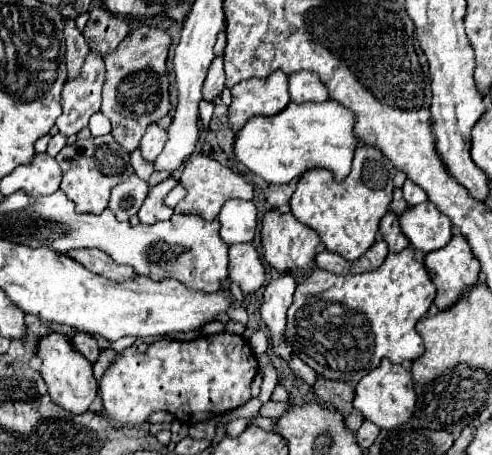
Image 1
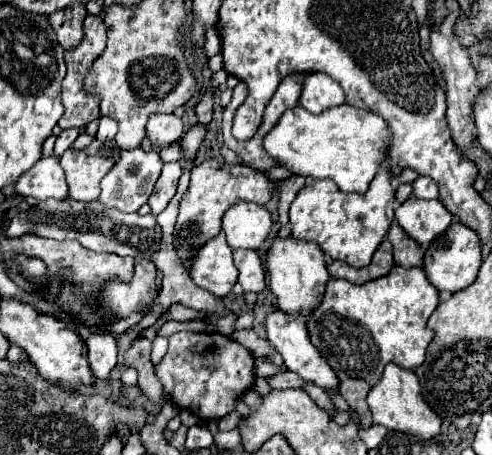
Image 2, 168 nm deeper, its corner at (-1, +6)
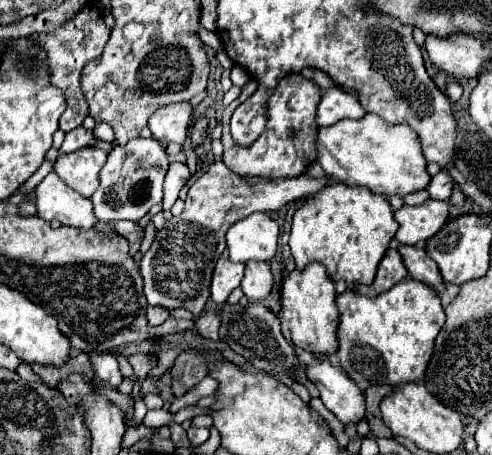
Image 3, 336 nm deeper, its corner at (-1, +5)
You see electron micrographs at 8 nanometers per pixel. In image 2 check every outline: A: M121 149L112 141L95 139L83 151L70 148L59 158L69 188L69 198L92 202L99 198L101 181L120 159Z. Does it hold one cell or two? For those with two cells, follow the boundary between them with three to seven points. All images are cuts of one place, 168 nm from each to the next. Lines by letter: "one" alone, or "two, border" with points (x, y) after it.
A: one

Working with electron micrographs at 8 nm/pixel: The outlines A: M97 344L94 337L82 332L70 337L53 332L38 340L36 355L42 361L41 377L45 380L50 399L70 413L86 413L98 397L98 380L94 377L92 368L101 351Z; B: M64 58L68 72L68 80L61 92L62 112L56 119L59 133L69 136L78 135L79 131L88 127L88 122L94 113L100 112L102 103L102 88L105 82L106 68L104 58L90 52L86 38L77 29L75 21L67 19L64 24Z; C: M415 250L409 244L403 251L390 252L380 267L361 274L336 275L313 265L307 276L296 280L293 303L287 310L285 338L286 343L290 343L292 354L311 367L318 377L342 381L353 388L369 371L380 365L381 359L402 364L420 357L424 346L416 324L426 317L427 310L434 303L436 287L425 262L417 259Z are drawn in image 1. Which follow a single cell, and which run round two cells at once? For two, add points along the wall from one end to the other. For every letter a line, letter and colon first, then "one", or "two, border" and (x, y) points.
A: two, border (69, 337), (70, 344), (91, 364)
B: two, border (90, 52), (84, 59), (79, 74), (68, 80)
C: one

